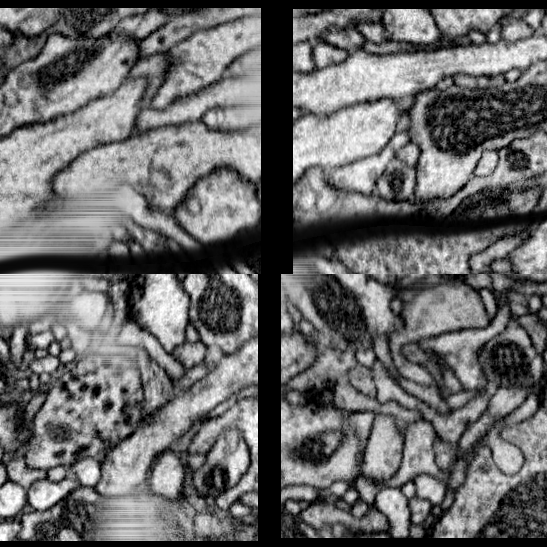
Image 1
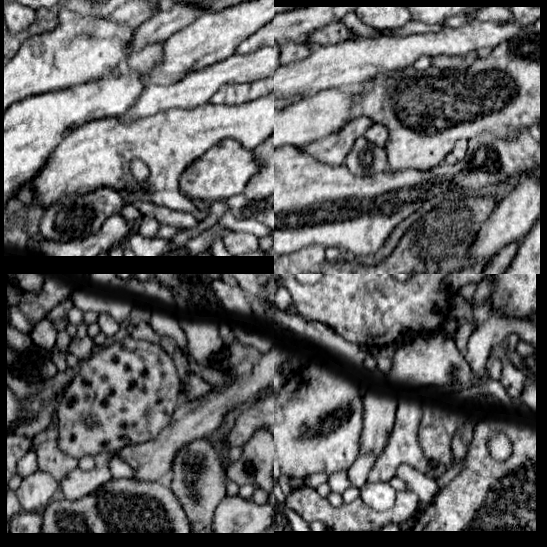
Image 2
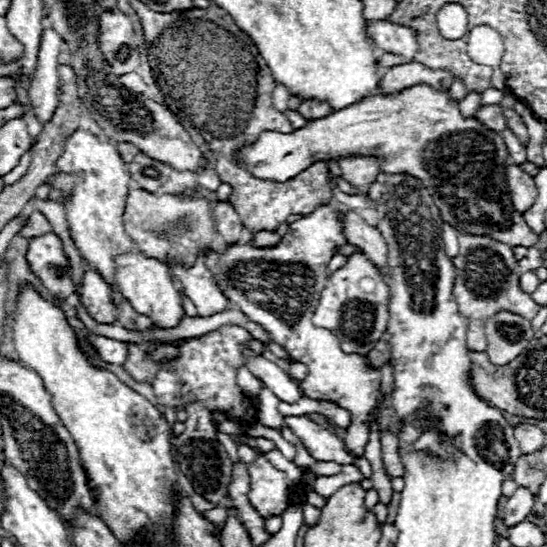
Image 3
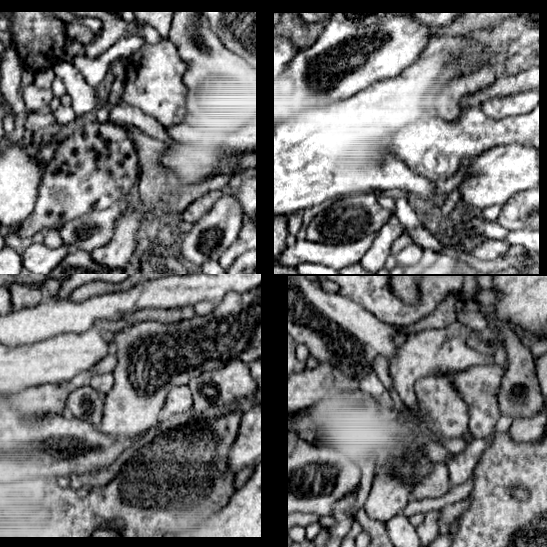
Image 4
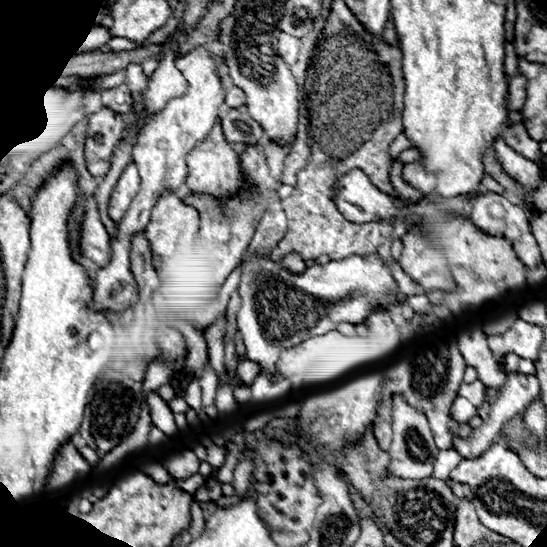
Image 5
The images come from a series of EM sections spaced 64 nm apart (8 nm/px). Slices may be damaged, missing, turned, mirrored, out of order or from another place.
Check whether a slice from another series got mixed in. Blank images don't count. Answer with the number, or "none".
none

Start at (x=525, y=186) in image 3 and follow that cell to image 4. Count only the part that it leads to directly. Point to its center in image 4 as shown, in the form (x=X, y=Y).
(x=388, y=497)

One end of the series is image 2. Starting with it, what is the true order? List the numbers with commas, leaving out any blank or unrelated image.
2, 1, 4, 5, 3

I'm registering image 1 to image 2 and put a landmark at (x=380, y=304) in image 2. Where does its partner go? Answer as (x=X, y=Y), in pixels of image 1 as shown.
(x=416, y=267)

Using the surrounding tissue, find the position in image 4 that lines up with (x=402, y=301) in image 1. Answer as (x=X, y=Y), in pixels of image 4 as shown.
(x=411, y=339)

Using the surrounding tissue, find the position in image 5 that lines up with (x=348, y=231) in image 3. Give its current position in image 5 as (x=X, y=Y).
(x=368, y=309)

